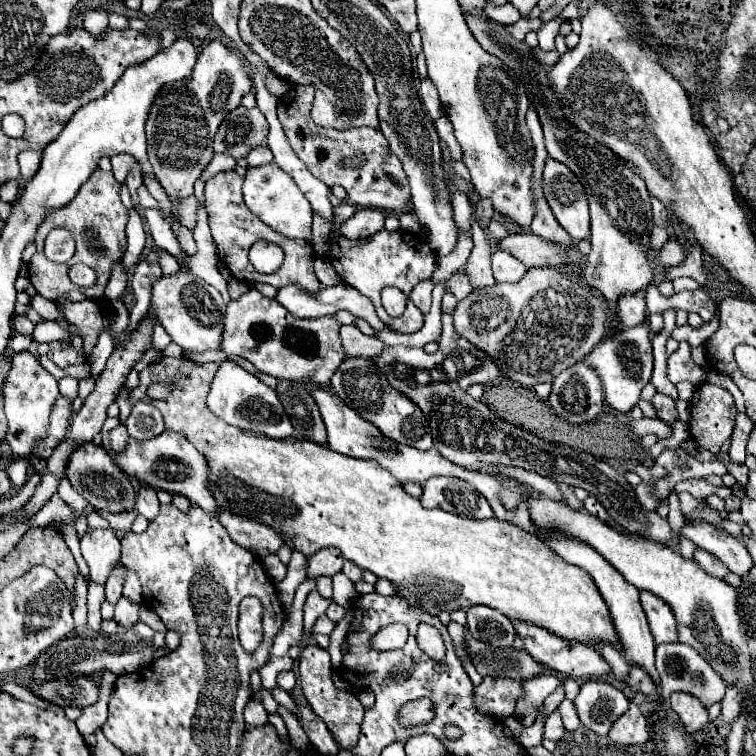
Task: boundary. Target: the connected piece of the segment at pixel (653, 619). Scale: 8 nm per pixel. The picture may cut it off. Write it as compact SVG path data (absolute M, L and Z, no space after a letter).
M641 591L639 597L655 643L677 641L677 623L669 605L665 601L659 601L659 597L655 597L649 591Z

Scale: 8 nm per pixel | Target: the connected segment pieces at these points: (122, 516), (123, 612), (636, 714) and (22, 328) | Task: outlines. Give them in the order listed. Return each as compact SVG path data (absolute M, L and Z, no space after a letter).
M99 511L111 525L113 531L129 531L133 519L137 517L137 511L131 511L131 513L107 513L107 511Z
M121 597L119 605L115 605L115 621L125 629L131 629L135 625L135 621L139 621L137 613L139 613L139 605L131 603L125 597Z
M629 705L627 713L623 713L611 727L609 739L615 745L645 745L649 733L647 733L647 721L637 705Z
M25 315L13 317L13 325L15 325L15 329L17 329L19 333L23 333L23 335L31 335L31 333L33 333L33 327L35 327Z

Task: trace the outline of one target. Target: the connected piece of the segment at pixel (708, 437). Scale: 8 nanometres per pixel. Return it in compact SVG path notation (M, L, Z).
M701 383L689 404L691 438L697 445L717 455L721 445L731 437L735 425L737 409L733 395L719 385Z

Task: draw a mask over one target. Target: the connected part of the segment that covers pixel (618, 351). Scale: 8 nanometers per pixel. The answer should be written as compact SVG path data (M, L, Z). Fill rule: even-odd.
M649 319L635 325L633 329L625 327L625 329L619 329L617 333L607 335L599 345L595 345L595 349L587 357L583 357L583 363L597 371L597 375L603 383L605 401L621 413L631 411L633 405L639 401L641 389L645 387L645 383L649 381L651 371L653 371Z

